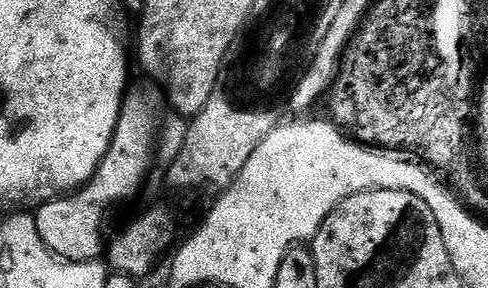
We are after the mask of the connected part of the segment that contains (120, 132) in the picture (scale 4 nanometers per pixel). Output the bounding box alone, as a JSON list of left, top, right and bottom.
[34,79,185,261]

